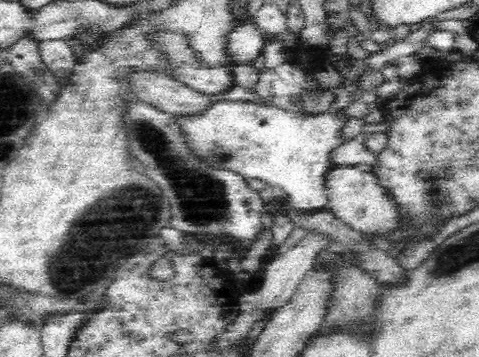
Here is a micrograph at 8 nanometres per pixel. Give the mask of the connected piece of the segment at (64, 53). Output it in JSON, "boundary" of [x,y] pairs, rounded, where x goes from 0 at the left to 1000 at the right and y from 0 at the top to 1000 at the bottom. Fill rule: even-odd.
{"boundary":[[[142,112],[88,115],[79,126],[84,162],[119,216],[146,216],[159,179],[152,132]]]}

